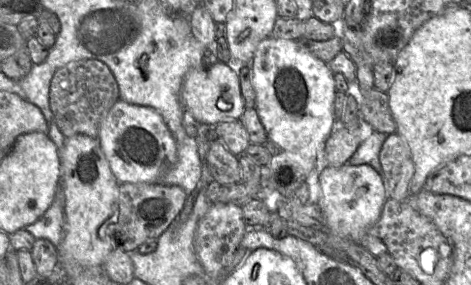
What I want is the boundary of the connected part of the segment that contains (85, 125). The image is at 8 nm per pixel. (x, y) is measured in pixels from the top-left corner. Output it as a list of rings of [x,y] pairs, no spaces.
[[[95,59],[68,63],[54,73],[50,83],[50,109],[66,138],[77,134],[98,138],[101,122],[119,99],[119,87],[113,73],[105,63]]]

